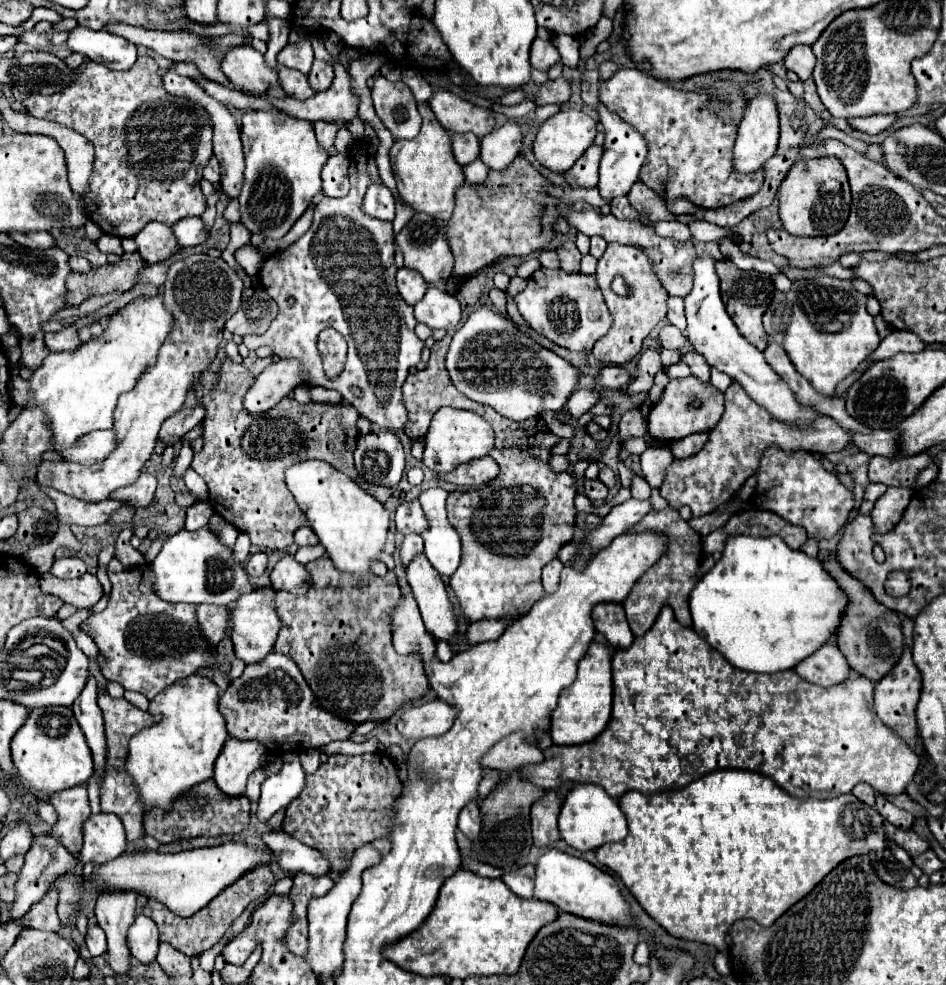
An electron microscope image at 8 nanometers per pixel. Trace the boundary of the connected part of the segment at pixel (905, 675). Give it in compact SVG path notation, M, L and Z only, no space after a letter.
M904 646L904 652L902 652L900 660L896 662L896 666L892 668L892 672L888 672L888 676L884 676L880 682L876 682L876 690L874 690L876 714L884 720L884 724L894 728L908 744L912 744L912 748L918 754L922 754L922 748L918 748L918 744L916 744L916 716L914 716L914 710L916 710L916 704L918 704L920 686L922 686L922 678L920 678L918 668L912 662L910 646Z

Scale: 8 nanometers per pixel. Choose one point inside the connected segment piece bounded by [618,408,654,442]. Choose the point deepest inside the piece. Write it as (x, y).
(633, 423)

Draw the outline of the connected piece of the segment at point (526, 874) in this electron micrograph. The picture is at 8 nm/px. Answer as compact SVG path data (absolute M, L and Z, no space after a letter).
M526 864L518 870L504 872L502 882L520 898L532 898L532 888L534 888L534 866Z

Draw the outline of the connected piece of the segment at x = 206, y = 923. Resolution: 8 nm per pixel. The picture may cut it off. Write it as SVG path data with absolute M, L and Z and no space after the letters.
M260 864L254 870L240 876L240 880L236 880L234 884L224 888L224 892L220 892L220 896L216 896L216 900L212 900L212 904L208 904L200 912L196 912L194 916L188 916L188 918L174 916L174 912L170 908L166 908L164 904L160 904L158 900L152 900L152 898L146 902L142 912L156 922L156 926L160 930L160 940L168 942L170 946L174 946L176 950L180 950L180 952L184 952L186 956L192 958L192 956L198 956L198 954L210 950L224 936L224 932L232 926L232 922L244 912L244 908L252 900L258 900L260 896L270 892L274 882L276 882L276 878L274 878L270 866Z

